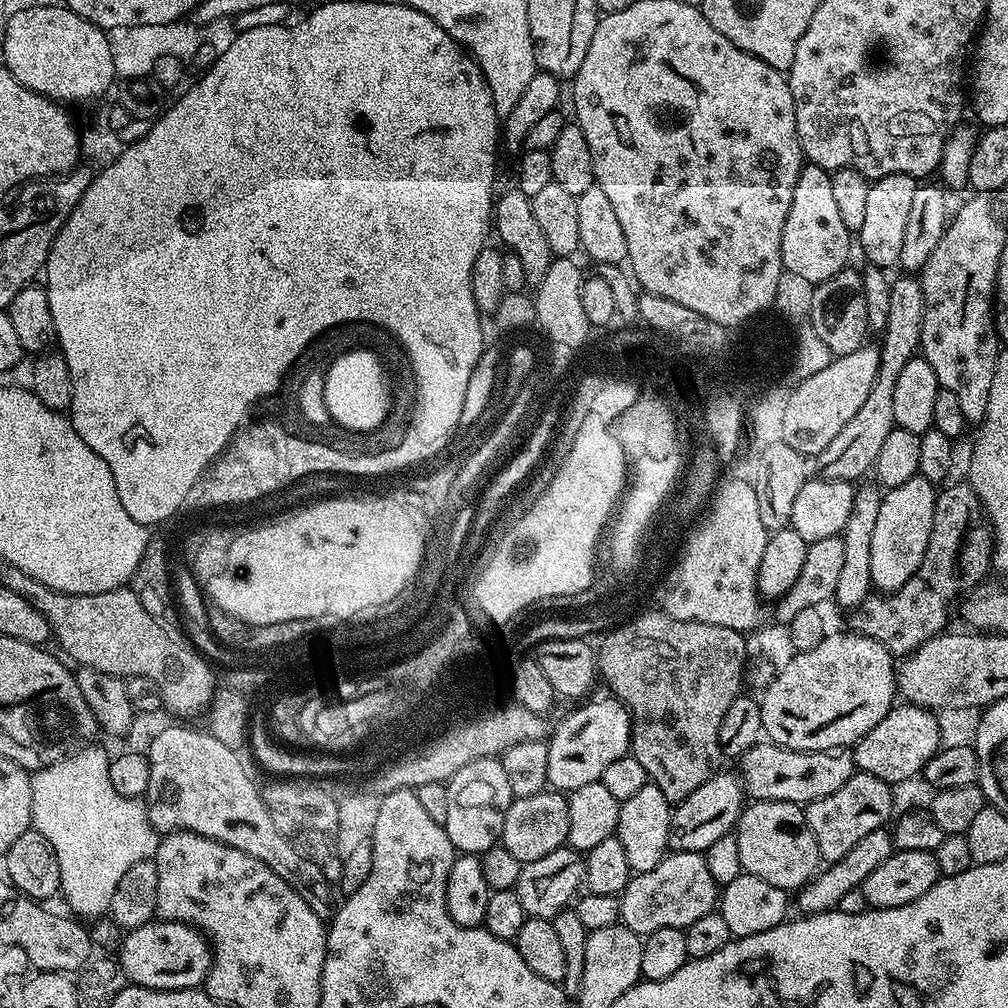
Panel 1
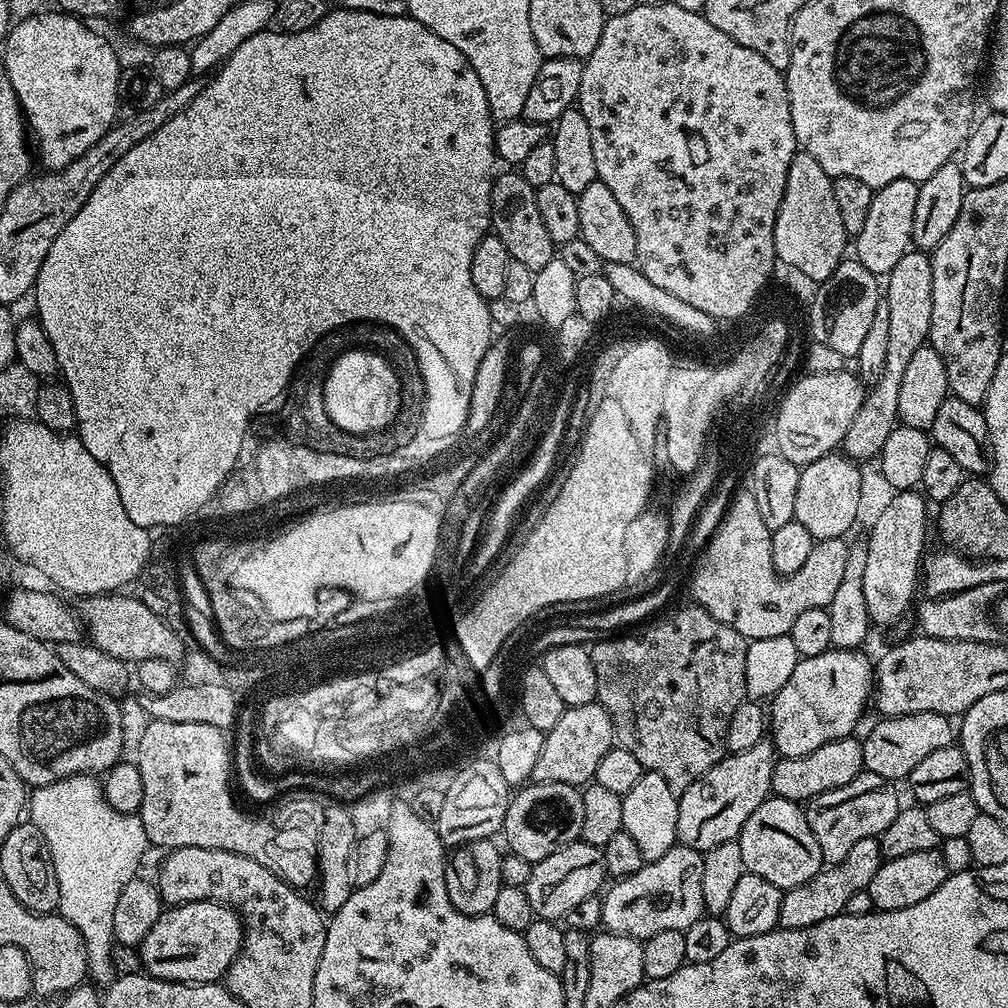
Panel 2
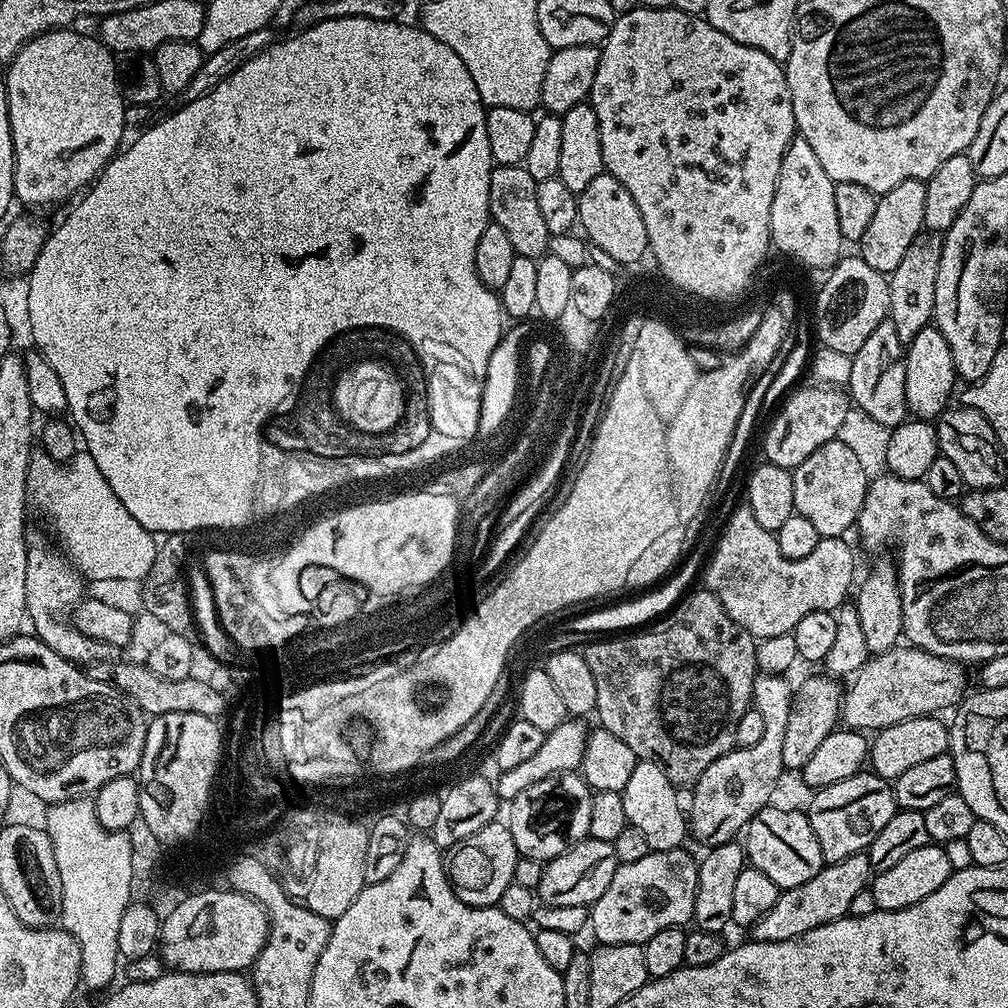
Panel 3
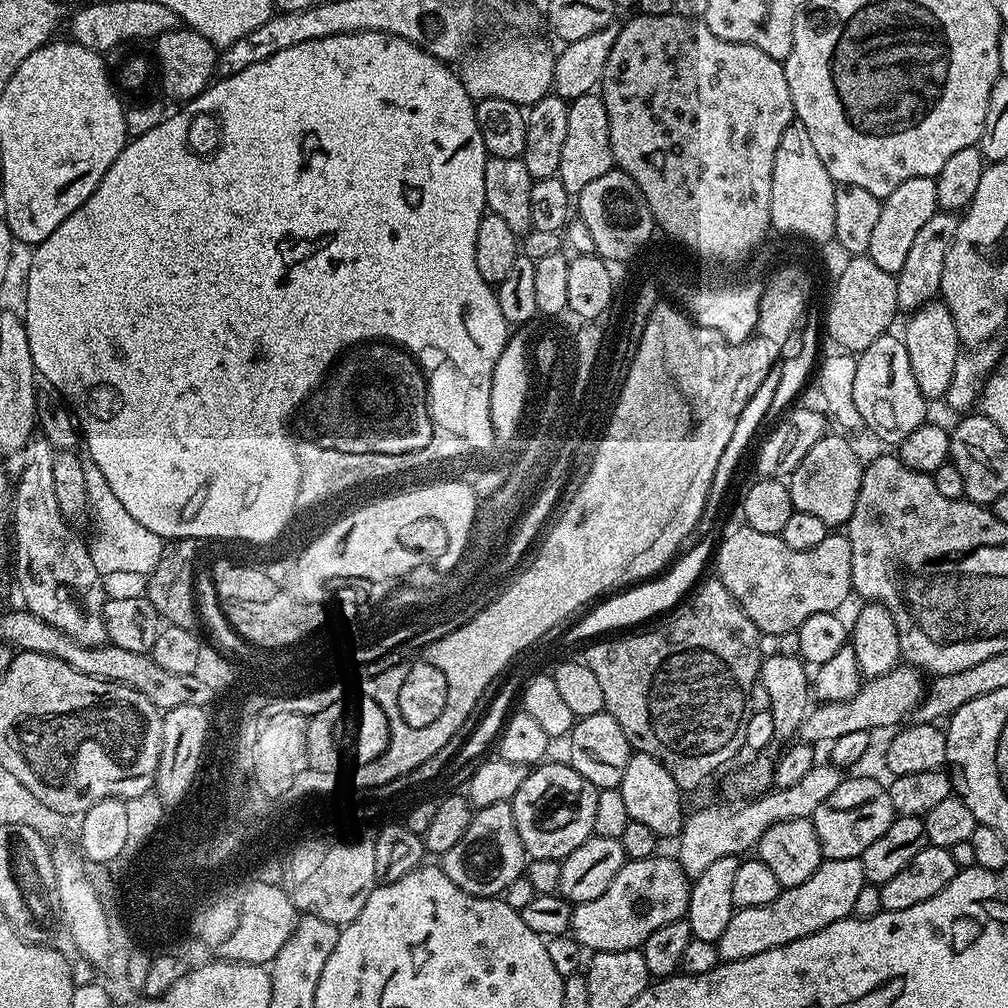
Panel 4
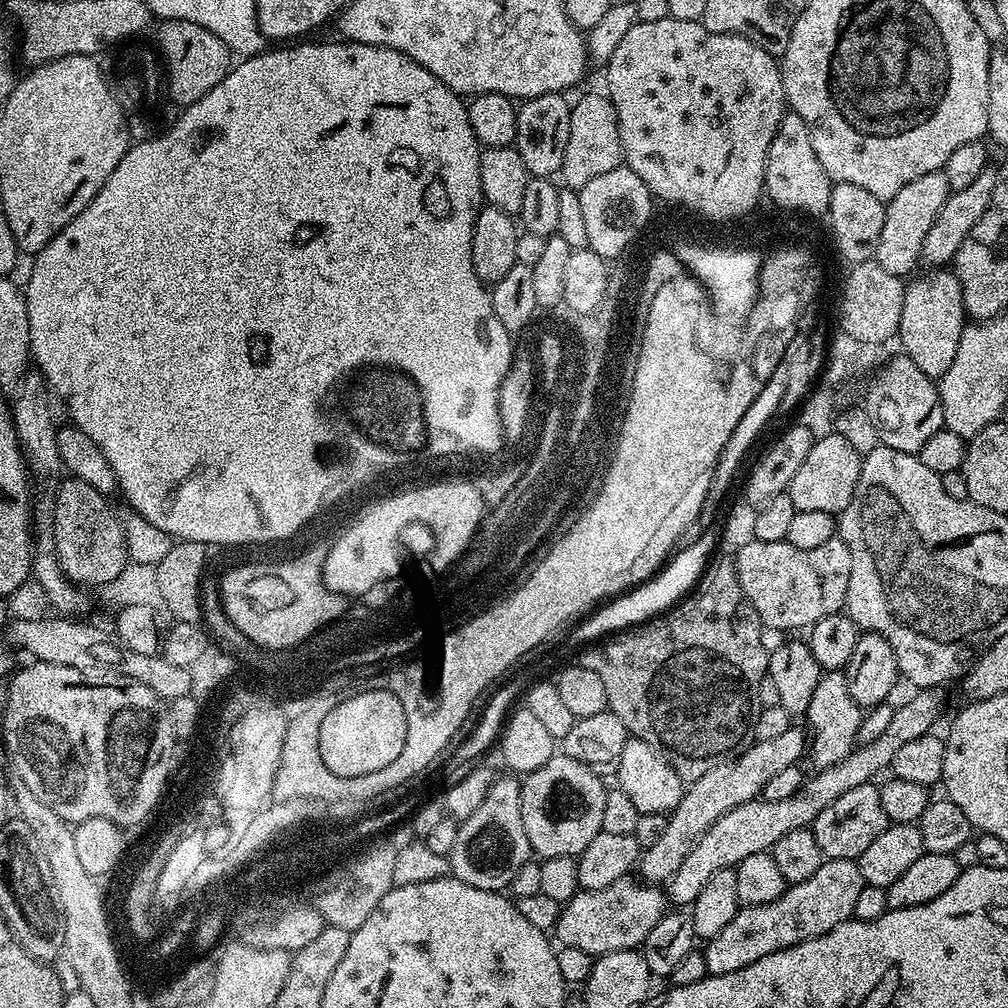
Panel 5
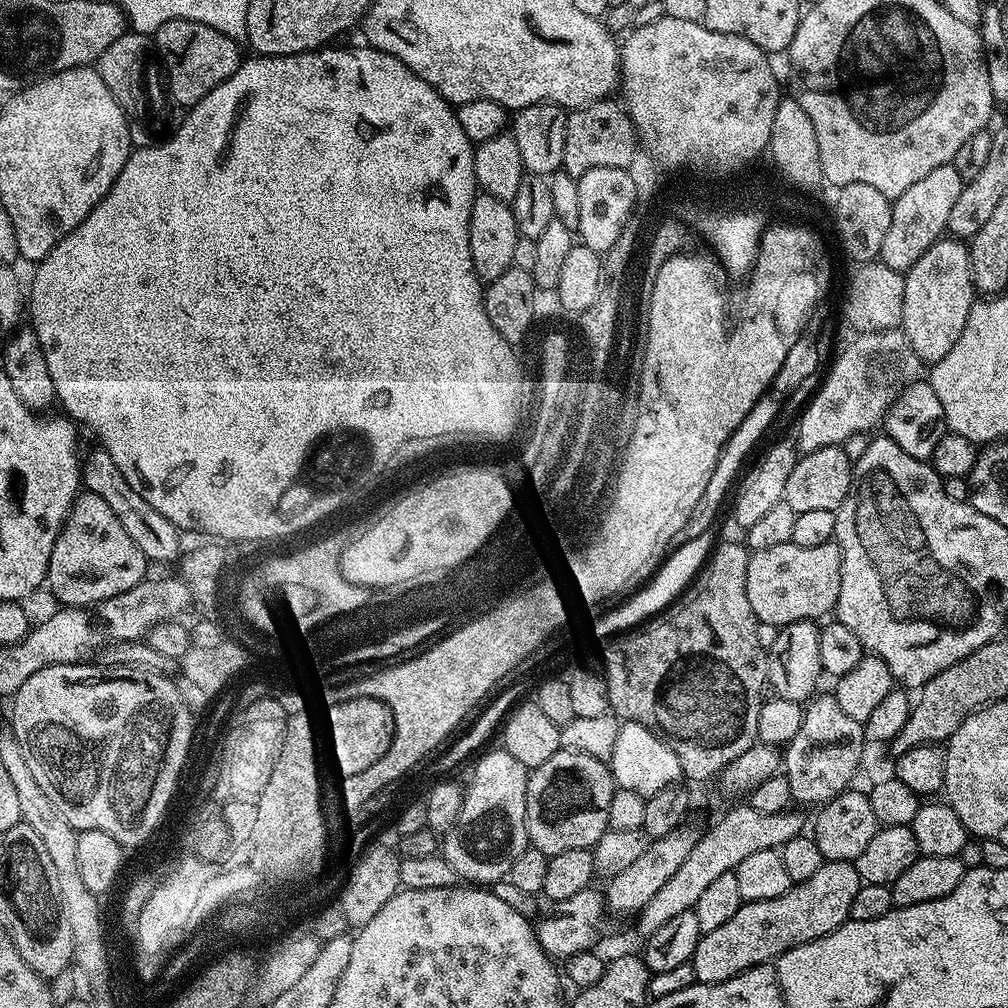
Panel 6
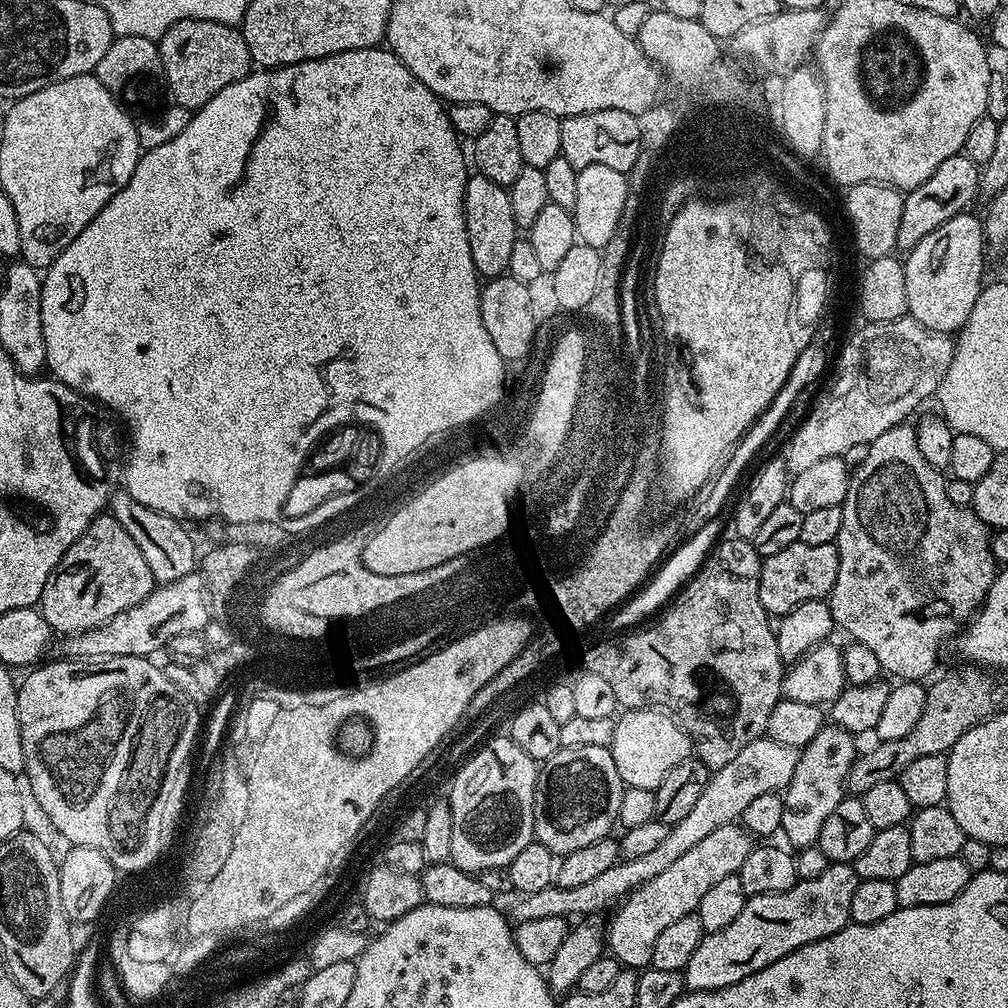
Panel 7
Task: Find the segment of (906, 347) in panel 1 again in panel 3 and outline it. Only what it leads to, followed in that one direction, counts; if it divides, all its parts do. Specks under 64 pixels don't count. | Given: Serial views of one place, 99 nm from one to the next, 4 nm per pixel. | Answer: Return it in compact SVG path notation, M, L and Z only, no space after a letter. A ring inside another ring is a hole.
M927 230L910 242L902 262L898 262L898 270L888 276L890 286L890 310L888 319L894 322L894 330L900 341L908 345L918 334L918 330L929 327L933 323L934 286L938 282L938 262L942 258L943 239L937 233Z

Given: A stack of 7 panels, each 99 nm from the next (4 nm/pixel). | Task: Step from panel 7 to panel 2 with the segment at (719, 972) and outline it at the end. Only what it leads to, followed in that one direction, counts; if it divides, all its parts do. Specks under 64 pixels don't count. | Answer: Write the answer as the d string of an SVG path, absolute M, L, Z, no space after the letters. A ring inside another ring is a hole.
M875 836L862 838L862 842L857 842L850 854L842 858L842 862L821 867L820 872L810 878L810 882L802 882L802 886L794 886L783 893L779 927L798 930L841 915L853 894L868 889L884 861L879 839Z

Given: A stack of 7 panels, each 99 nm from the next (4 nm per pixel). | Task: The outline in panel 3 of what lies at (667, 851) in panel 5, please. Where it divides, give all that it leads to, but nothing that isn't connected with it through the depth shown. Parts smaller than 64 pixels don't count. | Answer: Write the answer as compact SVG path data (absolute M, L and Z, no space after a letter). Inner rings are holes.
M909 644L897 645L890 651L873 655L858 669L855 676L851 677L849 684L852 685L846 688L842 696L840 720L845 729L863 730L872 734L886 726L906 722L906 718L940 714L943 713L943 708L955 709L969 691L968 672L969 669L957 660L947 660Z

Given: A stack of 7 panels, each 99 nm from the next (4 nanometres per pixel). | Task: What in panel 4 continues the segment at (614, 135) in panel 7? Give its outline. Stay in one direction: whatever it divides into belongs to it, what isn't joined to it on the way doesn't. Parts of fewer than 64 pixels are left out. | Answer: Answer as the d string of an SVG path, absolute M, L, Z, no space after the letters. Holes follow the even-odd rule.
M588 92L582 98L568 105L566 142L562 146L562 162L558 173L562 186L573 194L578 194L590 186L602 174L613 171L614 161L610 146L610 118L606 118L604 97L596 92Z

